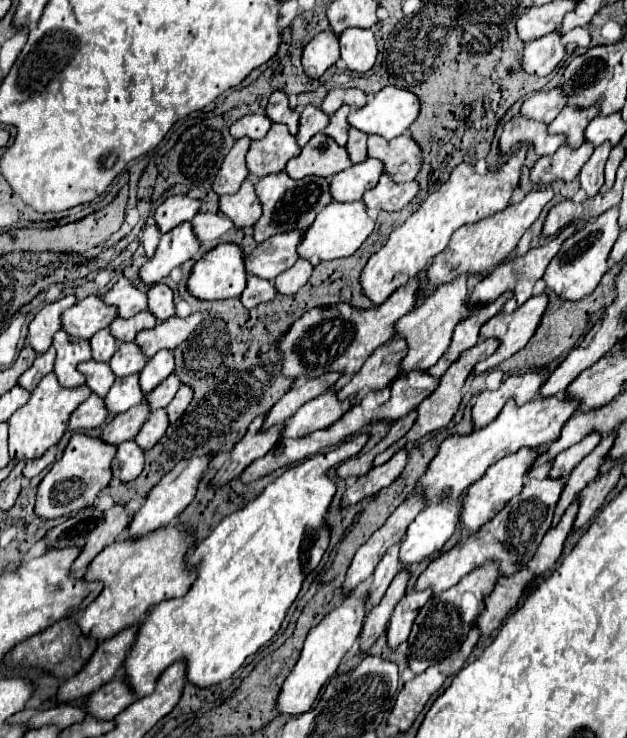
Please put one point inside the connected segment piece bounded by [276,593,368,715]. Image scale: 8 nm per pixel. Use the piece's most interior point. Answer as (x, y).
(329, 641)

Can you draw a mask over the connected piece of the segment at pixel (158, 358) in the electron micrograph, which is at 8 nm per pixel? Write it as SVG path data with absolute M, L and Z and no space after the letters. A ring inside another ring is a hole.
M158 351L142 369L140 375L140 387L142 393L148 395L152 389L156 389L168 375L174 371L174 355L172 351Z

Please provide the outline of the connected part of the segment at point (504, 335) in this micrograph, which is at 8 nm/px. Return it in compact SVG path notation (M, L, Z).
M540 293L540 295L530 297L516 311L512 311L512 313L500 311L496 317L486 321L480 329L480 339L498 337L498 339L502 339L502 345L496 349L494 355L480 361L474 367L472 375L480 375L486 369L496 367L498 363L510 359L516 351L520 351L534 335L534 329L538 329L538 323L542 319L546 307L548 307L548 295Z

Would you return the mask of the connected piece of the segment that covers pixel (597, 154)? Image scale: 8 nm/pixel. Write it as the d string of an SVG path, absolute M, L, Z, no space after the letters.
M602 143L600 147L596 147L590 161L586 161L580 171L580 185L588 197L594 197L604 185L604 163L610 155L610 149L610 143Z

